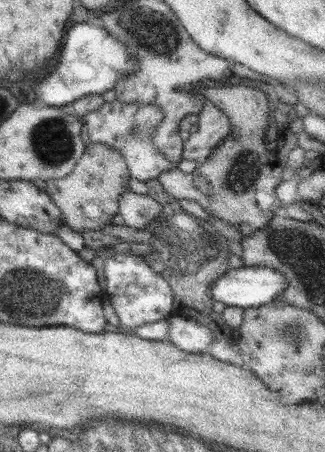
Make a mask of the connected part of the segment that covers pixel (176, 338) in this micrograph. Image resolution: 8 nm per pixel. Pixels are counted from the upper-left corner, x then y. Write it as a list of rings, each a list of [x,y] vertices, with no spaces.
[[[171,314],[167,326],[167,341],[181,351],[199,354],[209,349],[211,341],[215,338],[214,332],[197,320]]]

